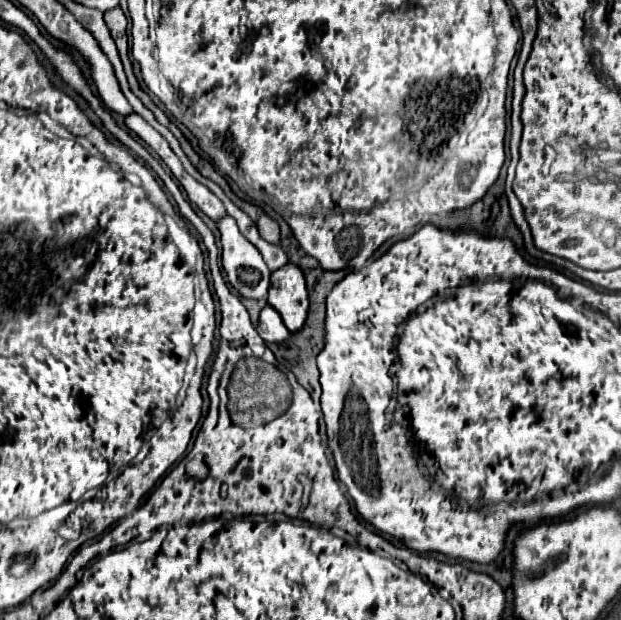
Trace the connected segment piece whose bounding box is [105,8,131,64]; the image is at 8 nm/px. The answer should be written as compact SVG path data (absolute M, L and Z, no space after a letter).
M115 8L115 10L109 10L105 12L105 24L117 44L117 50L119 50L119 56L121 56L121 62L123 64L131 64L129 58L127 58L127 34L125 34L125 28L127 28L127 20L125 20L125 14L121 12L121 8Z

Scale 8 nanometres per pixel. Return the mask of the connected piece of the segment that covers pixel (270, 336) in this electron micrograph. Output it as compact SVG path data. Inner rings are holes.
M265 306L261 310L261 318L259 318L259 326L257 326L257 332L261 334L263 340L267 342L273 342L273 344L283 344L287 338L289 338L289 330L285 328L279 312L271 306Z

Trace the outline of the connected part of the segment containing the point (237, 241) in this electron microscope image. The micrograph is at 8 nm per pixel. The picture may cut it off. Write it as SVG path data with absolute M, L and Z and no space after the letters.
M231 216L217 222L221 232L221 264L229 284L249 300L261 300L269 290L269 268L261 254L245 236L241 236Z

